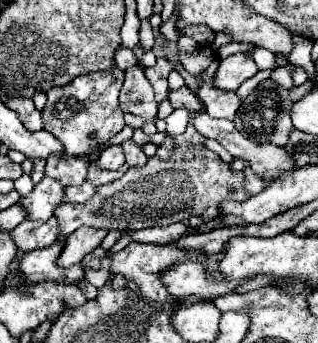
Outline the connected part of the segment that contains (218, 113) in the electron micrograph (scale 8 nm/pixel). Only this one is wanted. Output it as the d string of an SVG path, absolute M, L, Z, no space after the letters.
M202 73L200 75L202 85L196 89L198 99L204 103L204 109L210 117L218 117L218 119L234 119L238 107L240 107L240 99L236 93L232 91L218 91L214 89L212 83L208 83L208 75Z

